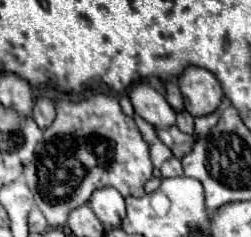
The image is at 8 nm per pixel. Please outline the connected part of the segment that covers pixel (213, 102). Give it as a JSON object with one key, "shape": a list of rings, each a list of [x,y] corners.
{"shape":[[[186,68],[184,74],[178,78],[178,84],[184,96],[184,108],[194,118],[208,116],[224,104],[224,92],[220,82],[212,72],[204,68]]]}

